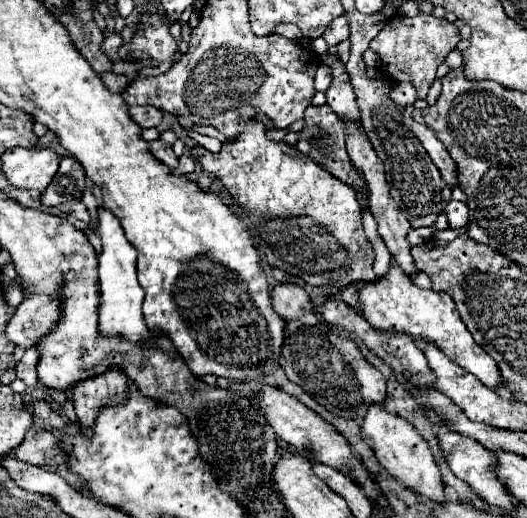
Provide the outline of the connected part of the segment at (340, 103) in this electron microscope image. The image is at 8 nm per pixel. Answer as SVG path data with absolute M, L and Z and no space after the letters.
M330 53L320 55L320 59L326 67L332 69L332 83L326 91L326 103L342 119L360 119L356 97L354 97L352 85L348 83L348 73L344 71L344 63Z

